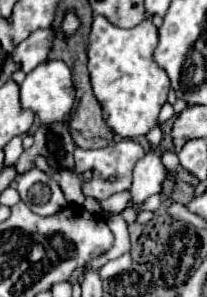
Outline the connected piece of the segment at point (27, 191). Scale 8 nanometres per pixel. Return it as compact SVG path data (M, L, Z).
M32 168L18 178L16 190L22 202L40 216L52 216L68 204L60 186L38 168Z

